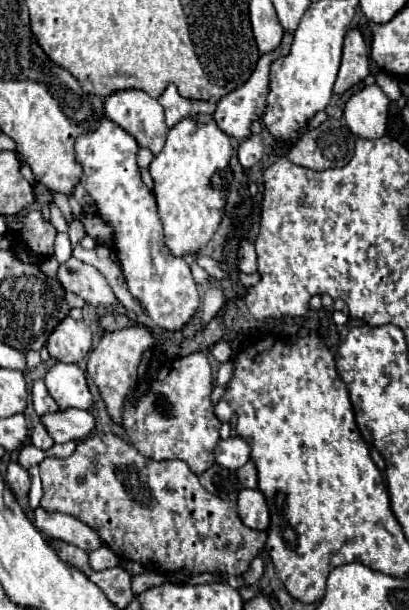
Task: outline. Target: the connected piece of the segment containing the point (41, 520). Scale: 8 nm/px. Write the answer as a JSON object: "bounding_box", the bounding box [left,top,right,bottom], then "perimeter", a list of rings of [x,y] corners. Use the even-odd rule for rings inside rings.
{"bounding_box":[35,508,103,552],"perimeter":[[[37,508],[35,524],[49,538],[57,538],[67,544],[75,544],[87,552],[93,552],[103,544],[101,536],[93,528],[89,528],[87,524],[83,524],[77,518],[69,518],[67,514],[49,514],[49,512]]]}

